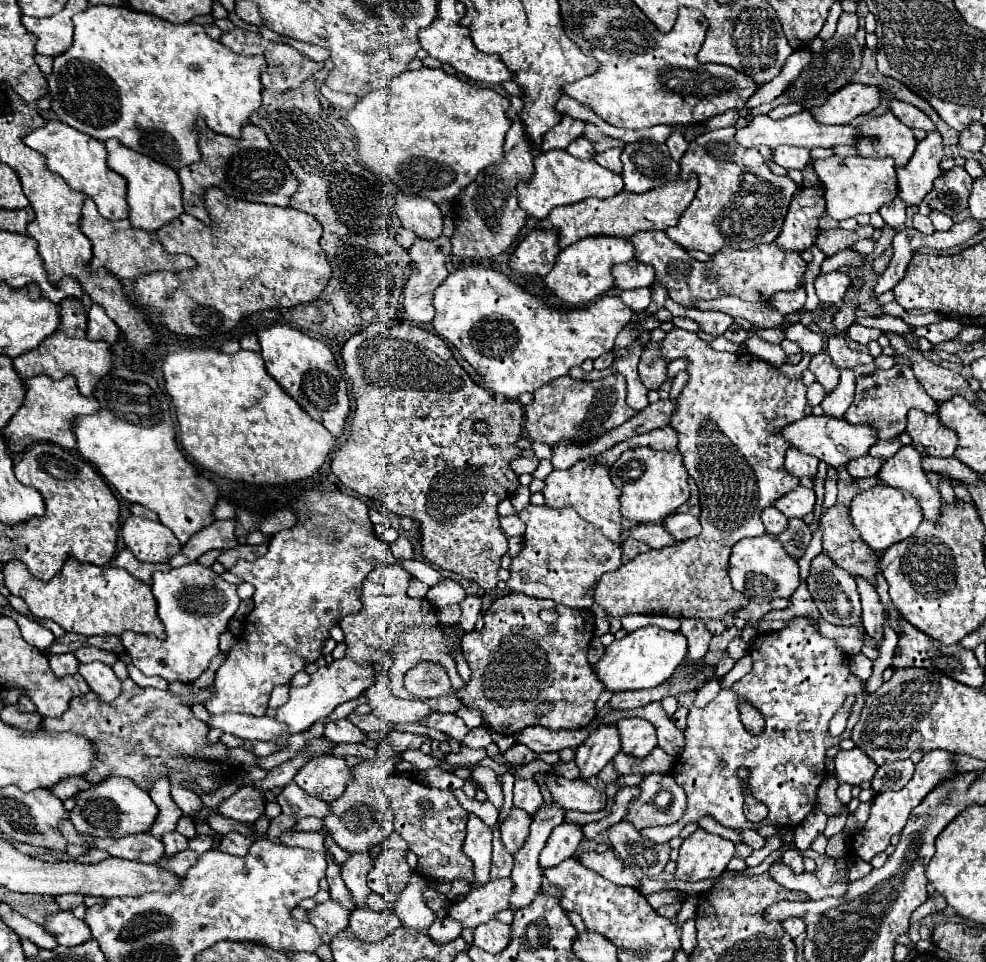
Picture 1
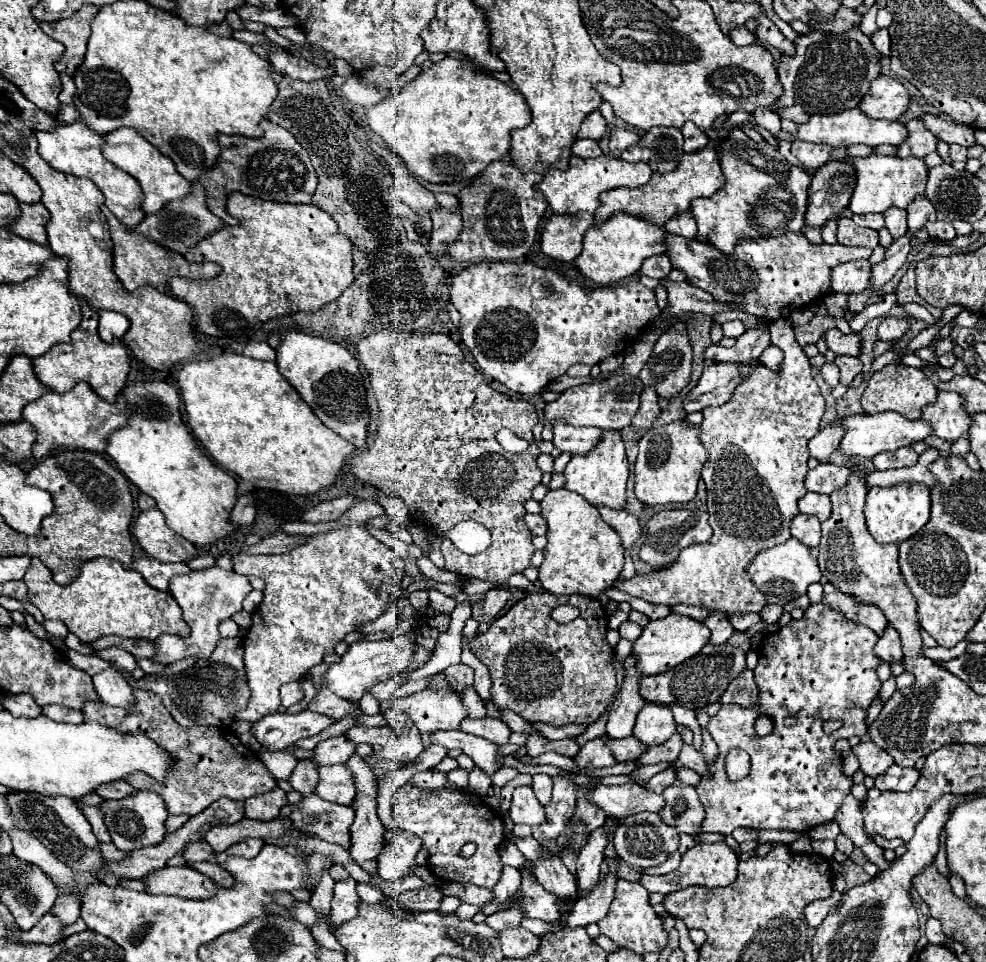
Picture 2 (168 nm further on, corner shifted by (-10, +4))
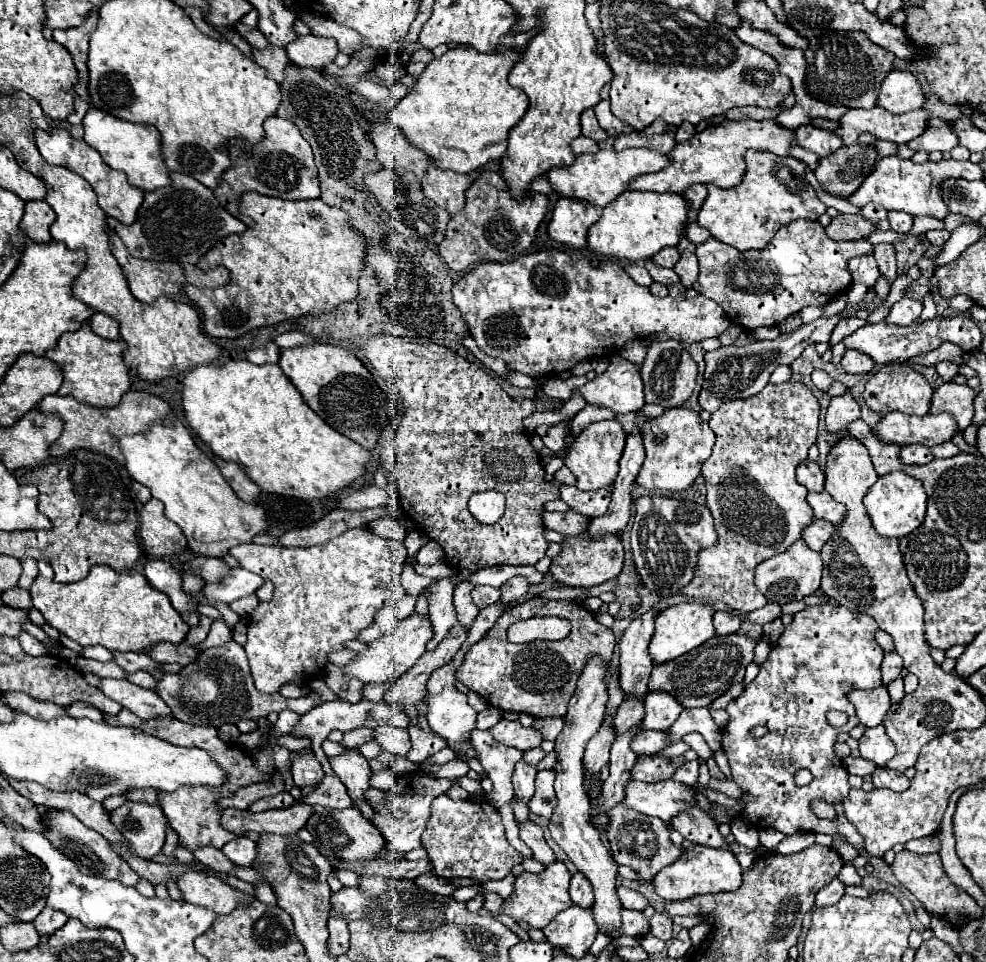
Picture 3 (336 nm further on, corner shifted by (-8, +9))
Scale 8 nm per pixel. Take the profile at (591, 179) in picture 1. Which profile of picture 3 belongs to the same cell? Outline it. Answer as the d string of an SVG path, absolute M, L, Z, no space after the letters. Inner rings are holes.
M624 149L624 151L598 151L594 155L578 155L576 163L572 167L554 167L548 171L548 179L554 185L558 195L580 199L582 203L606 207L610 201L614 201L618 195L628 191L628 183L636 179L638 175L656 173L662 171L672 163L670 155L662 155L658 151L650 149Z

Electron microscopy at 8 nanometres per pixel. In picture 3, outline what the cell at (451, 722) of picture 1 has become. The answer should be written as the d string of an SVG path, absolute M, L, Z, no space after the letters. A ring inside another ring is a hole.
M502 719L498 725L494 725L490 729L492 737L502 743L502 745L510 745L510 747L516 747L520 751L528 751L528 749L534 749L534 747L540 747L540 743L544 741L542 733L534 727L522 727L520 721L506 721Z

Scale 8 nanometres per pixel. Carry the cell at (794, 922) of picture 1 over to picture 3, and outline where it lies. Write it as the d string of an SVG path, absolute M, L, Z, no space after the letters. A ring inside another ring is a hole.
M838 877L832 879L824 889L818 891L818 895L816 895L816 907L826 907L826 905L838 903L842 899L842 895L844 895L844 887L846 885Z

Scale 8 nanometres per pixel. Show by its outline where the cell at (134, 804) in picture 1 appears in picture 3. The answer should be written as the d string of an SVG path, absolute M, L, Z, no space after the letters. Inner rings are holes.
M134 801L110 811L110 821L126 837L132 851L142 859L152 859L160 853L170 827L160 807Z

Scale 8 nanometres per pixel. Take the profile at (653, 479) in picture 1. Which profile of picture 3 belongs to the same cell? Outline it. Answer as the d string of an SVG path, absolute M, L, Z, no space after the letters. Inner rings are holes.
M676 407L664 409L658 419L648 419L640 427L642 443L646 449L644 465L636 477L636 483L648 491L684 491L700 475L704 461L710 457L714 445L714 433L706 421L692 409Z

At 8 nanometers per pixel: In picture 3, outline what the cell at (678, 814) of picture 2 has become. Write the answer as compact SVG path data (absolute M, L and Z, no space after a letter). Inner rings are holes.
M696 803L696 807L690 809L690 813L686 815L676 815L672 821L676 831L680 831L684 835L684 839L692 841L694 845L706 845L706 847L714 847L720 849L724 847L724 837L718 831L718 823L708 817Z

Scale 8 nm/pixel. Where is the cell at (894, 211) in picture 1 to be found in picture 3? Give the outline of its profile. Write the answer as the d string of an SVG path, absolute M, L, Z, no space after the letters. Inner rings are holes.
M888 213L888 219L890 219L890 225L892 225L892 231L896 233L908 233L912 229L912 217L906 215L906 213Z

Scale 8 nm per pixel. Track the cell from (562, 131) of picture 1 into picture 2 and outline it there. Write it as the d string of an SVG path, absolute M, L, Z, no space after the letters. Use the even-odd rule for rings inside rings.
M594 110L584 118L584 122L580 126L580 132L578 132L578 138L600 140L604 134L606 134L606 120L598 110Z

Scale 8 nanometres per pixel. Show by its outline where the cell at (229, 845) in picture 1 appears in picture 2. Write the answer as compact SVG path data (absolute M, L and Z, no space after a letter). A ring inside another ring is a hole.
M244 838L240 840L238 844L230 846L226 852L228 854L234 854L234 856L244 856L244 858L254 858L260 850L262 850L264 842L258 840L258 838Z

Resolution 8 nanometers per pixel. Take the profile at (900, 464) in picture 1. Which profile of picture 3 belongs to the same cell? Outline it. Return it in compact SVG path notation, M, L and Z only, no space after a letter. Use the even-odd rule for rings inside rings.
M806 459L798 465L796 477L798 477L798 483L804 485L808 491L820 493L822 487L824 487L824 473L820 471L818 463L812 461L812 459Z

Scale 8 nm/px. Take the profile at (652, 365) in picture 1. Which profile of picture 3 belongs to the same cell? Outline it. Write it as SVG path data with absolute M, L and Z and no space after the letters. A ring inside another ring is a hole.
M666 341L666 343L652 343L648 347L648 355L644 359L640 373L642 373L642 381L644 381L646 403L656 403L662 407L680 407L684 401L690 399L690 395L694 391L698 367L692 361L690 353L682 347L682 343Z

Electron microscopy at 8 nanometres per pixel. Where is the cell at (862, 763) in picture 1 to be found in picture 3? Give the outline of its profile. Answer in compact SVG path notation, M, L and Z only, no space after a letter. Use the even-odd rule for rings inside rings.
M884 725L866 729L864 735L860 737L860 755L864 759L874 761L878 767L886 765L886 761L892 759L894 753L896 753L896 747L890 741L890 737L886 735Z

